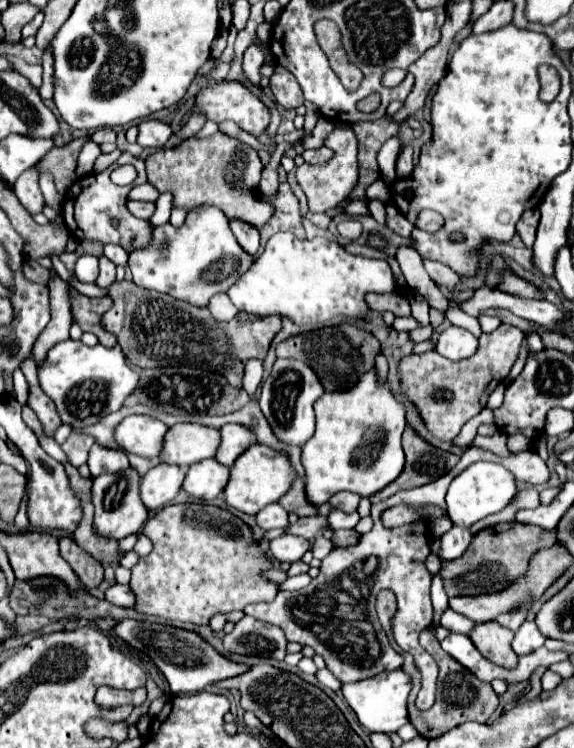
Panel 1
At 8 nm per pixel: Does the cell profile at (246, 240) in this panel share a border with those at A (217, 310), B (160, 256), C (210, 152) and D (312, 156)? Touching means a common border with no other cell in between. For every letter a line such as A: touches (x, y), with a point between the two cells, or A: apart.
A: apart
B: touches (238, 242)
C: touches (245, 221)
D: apart

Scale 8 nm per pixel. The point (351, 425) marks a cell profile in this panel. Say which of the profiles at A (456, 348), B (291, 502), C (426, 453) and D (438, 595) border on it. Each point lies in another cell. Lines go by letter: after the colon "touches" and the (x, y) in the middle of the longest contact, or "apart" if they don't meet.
A: apart
B: touches (305, 495)
C: touches (396, 478)
D: apart

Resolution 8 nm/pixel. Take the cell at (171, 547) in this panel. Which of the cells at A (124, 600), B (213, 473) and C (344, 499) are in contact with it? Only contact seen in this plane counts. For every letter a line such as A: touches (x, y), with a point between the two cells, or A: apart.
A: touches (134, 593)
B: touches (206, 504)
C: apart

